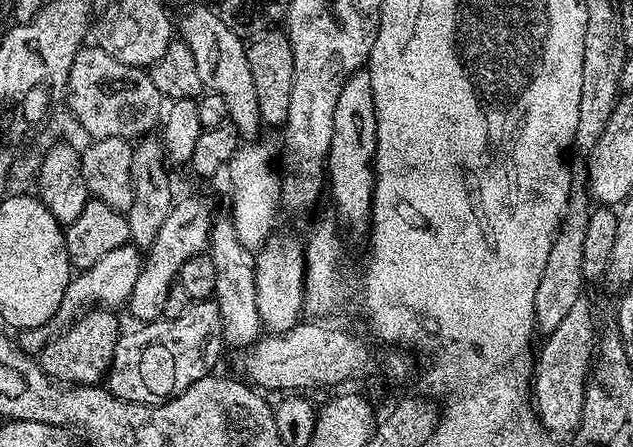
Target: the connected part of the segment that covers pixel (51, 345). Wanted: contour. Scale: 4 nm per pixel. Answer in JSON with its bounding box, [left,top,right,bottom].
[37,306,121,385]

